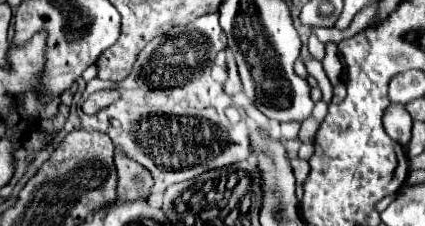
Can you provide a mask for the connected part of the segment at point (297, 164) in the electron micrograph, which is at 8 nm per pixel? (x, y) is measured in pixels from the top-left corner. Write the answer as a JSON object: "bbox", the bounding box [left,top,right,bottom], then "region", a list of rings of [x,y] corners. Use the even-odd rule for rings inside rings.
{"bbox":[290,159,310,199],"region":[[[292,159],[290,163],[292,163],[292,169],[294,169],[294,177],[296,177],[296,197],[302,199],[302,183],[308,177],[310,165],[308,165],[308,161],[302,161],[302,159]]]}

